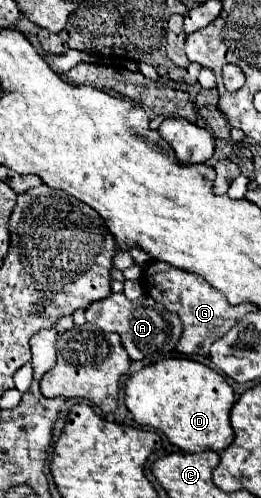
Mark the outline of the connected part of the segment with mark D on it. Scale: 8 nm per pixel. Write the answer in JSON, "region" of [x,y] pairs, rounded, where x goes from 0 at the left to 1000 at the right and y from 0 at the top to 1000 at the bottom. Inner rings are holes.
{"region":[[[705,717],[582,729],[483,765],[483,817],[529,853],[575,853],[628,869],[697,906],[851,910],[897,886],[881,821],[904,809],[897,781],[820,741]]]}

